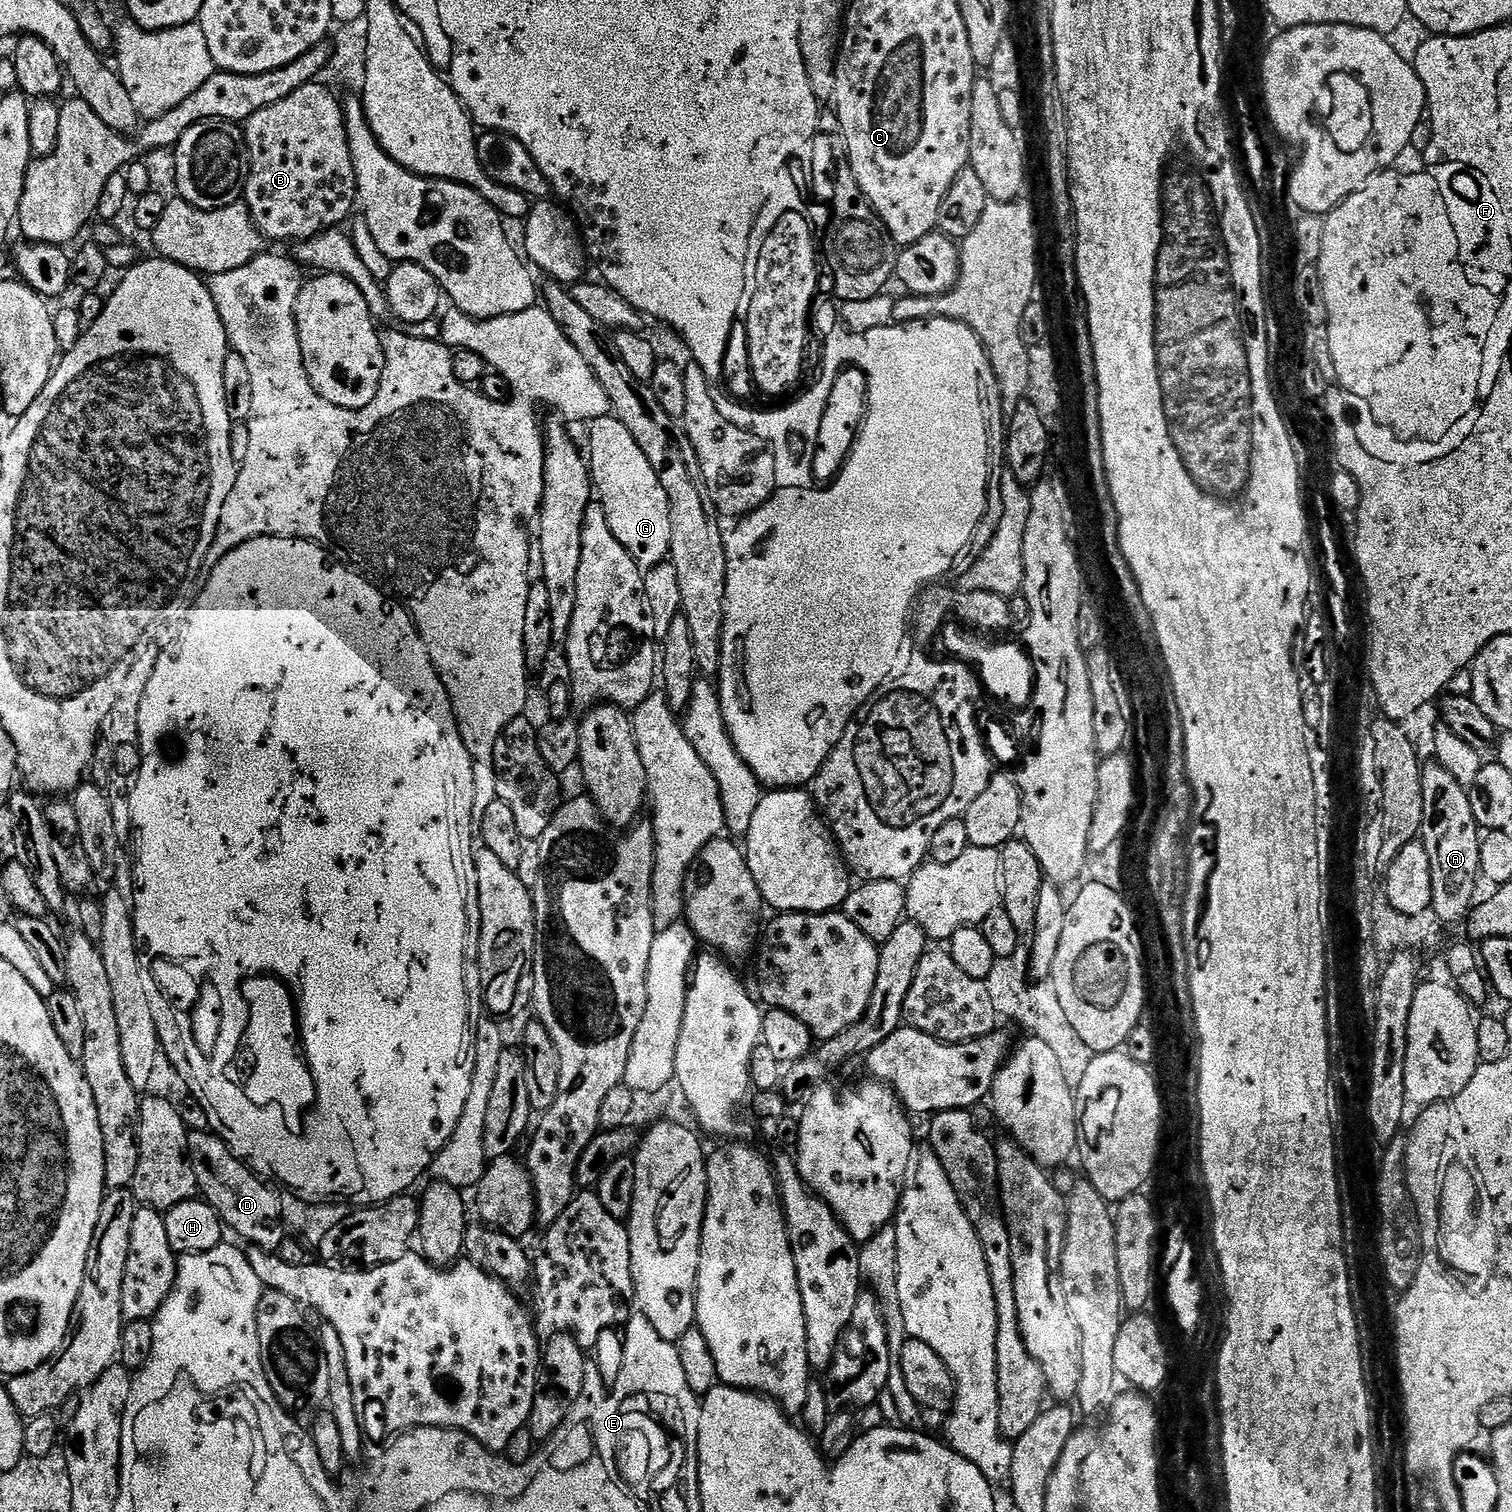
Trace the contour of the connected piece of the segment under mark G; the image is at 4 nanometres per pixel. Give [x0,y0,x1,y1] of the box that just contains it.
[587,414,672,569]

